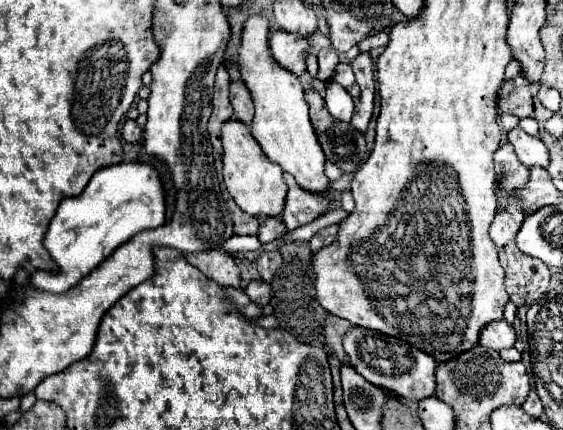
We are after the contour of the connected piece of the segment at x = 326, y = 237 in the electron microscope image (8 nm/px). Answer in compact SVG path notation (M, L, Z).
M337 224L327 226L327 228L319 230L319 232L309 240L309 248L311 248L313 252L317 252L317 250L321 250L323 246L331 244L331 242L335 240L335 236L337 236Z

